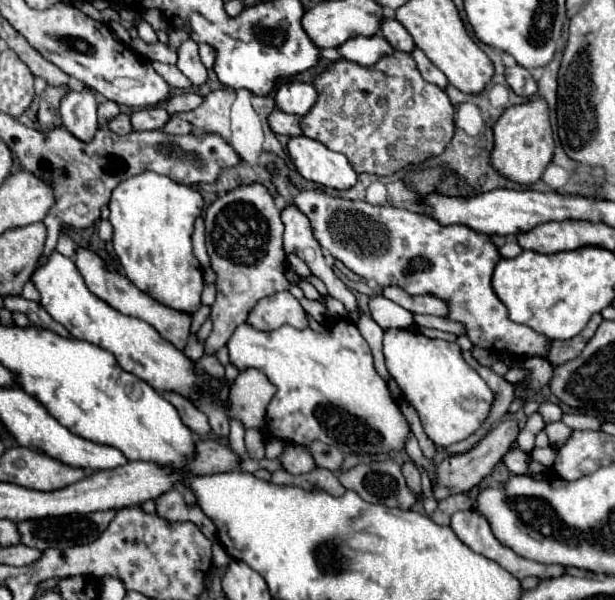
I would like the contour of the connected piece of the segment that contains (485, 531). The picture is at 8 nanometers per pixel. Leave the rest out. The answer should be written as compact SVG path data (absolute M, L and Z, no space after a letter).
M465 510L465 512L455 512L453 518L451 518L451 528L453 532L457 534L457 538L467 544L473 552L477 554L483 554L485 558L489 560L495 560L497 564L501 564L507 572L511 572L515 578L525 578L525 576L537 576L537 578L553 578L553 576L561 576L565 574L565 566L559 566L559 564L551 564L551 566L545 566L545 564L539 564L539 562L533 562L533 560L527 560L527 558L521 558L517 556L513 550L505 548L491 532L489 528L489 522L477 512L477 510Z

